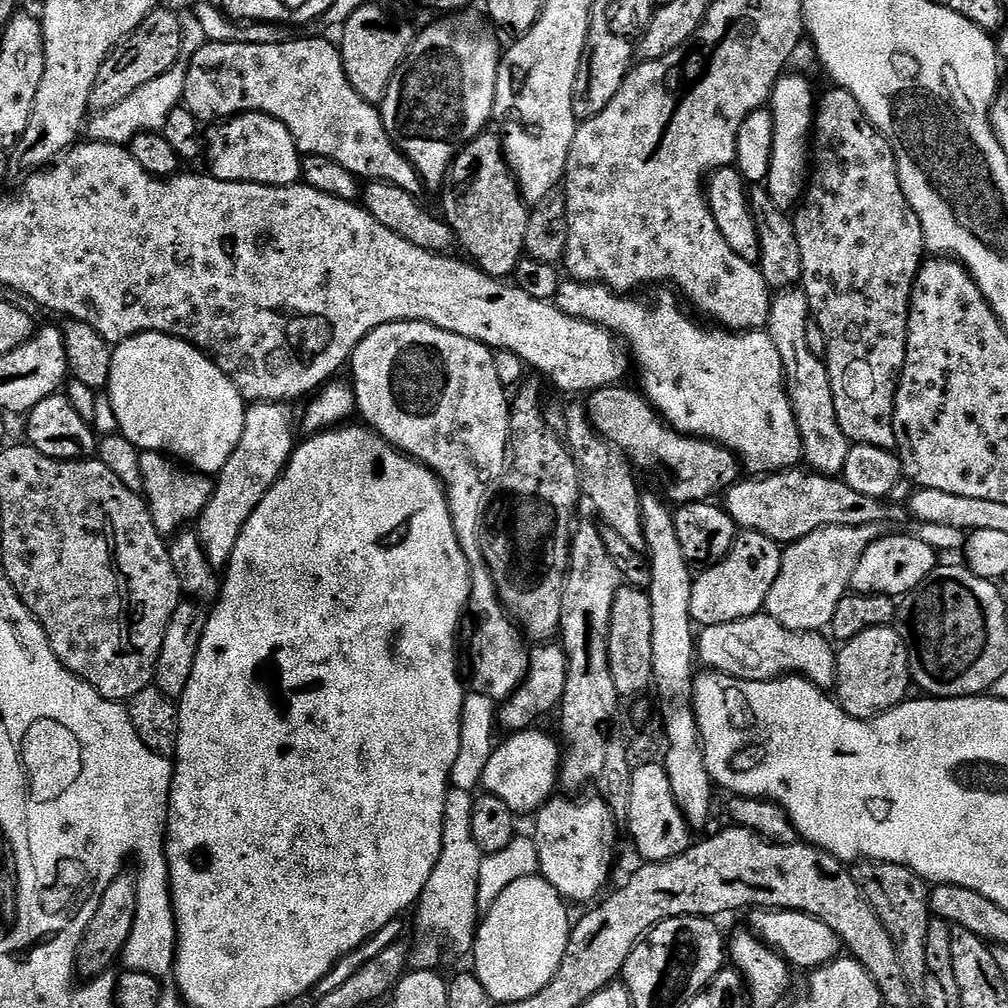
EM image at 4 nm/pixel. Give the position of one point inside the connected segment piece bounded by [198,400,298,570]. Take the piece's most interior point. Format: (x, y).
(268, 440)

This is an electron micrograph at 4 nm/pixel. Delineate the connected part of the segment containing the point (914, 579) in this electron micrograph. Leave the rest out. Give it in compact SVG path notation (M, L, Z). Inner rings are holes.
M881 534L868 547L866 554L862 554L852 575L850 588L852 592L861 592L862 594L877 592L883 596L902 598L908 592L913 592L937 566L938 553L936 549L926 546L926 542L922 542L919 535L888 536L888 534Z

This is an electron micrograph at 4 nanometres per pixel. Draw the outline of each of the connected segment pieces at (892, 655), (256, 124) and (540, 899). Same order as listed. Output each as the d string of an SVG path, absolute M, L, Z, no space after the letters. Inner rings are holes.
M895 627L862 630L858 638L850 638L839 645L836 652L834 699L842 711L850 714L850 718L873 720L909 699L908 688L912 687L906 642Z
M244 112L240 116L231 116L229 120L221 120L209 127L206 132L206 161L208 160L207 171L214 178L218 178L222 182L242 182L243 184L261 184L262 186L290 186L291 184L299 184L302 180L302 153L296 148L294 138L290 134L290 130L286 130L286 126L282 122L278 122L278 118L270 118L261 112Z
M539 874L511 883L498 895L498 900L488 909L477 927L474 949L474 974L482 982L486 994L490 994L490 998L497 1005L522 1002L538 994L538 990L542 990L556 977L562 966L562 958L566 954L566 946L572 938L573 921L568 920L567 907L569 908L569 905L564 897Z

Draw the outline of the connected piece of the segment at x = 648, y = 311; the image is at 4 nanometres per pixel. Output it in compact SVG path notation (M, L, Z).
M568 278L558 286L554 303L558 310L570 314L570 318L588 320L599 328L606 328L627 345L635 371L636 368L640 371L639 387L665 424L683 435L711 440L713 444L730 449L740 457L745 473L771 474L795 469L802 460L802 438L788 401L782 358L778 358L778 350L774 350L774 342L767 331L733 332L719 326L703 328L676 305L677 297L671 291L664 291L668 290L660 290L656 301L647 304L644 300L632 300L636 298L631 295L613 292L605 284L584 284Z

